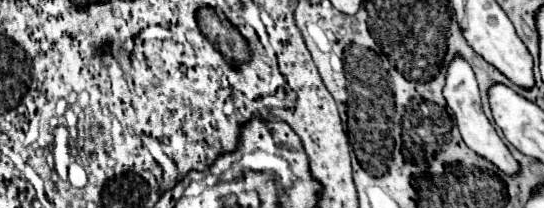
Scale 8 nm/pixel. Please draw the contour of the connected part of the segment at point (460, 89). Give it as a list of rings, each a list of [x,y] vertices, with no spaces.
[[[457,55],[449,69],[447,69],[447,81],[445,81],[445,87],[443,87],[443,97],[447,101],[447,105],[451,107],[453,115],[455,115],[455,121],[457,121],[457,127],[461,131],[461,137],[463,141],[467,143],[469,149],[473,149],[475,153],[483,155],[485,159],[489,159],[491,163],[495,163],[501,171],[509,173],[509,175],[515,175],[519,171],[519,165],[517,161],[513,159],[513,155],[509,153],[509,149],[505,147],[505,143],[501,141],[501,137],[497,135],[497,131],[491,127],[491,123],[487,121],[485,113],[483,113],[483,107],[481,107],[481,97],[479,97],[479,89],[477,89],[477,81],[475,81],[475,73],[471,69],[471,65],[461,57]]]

